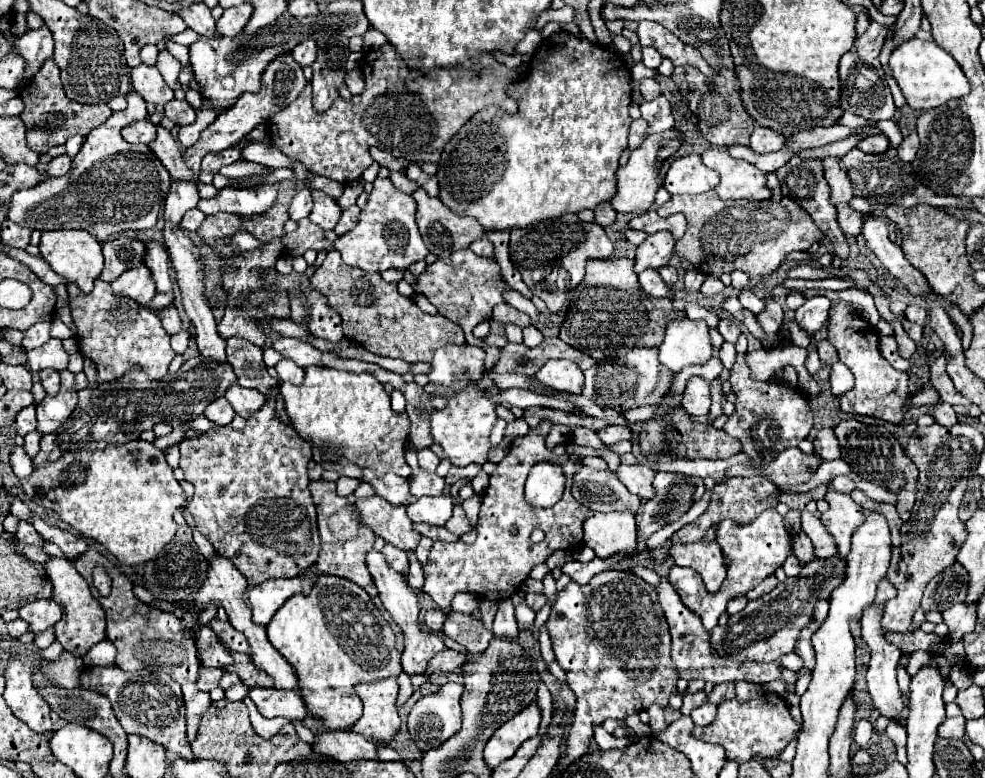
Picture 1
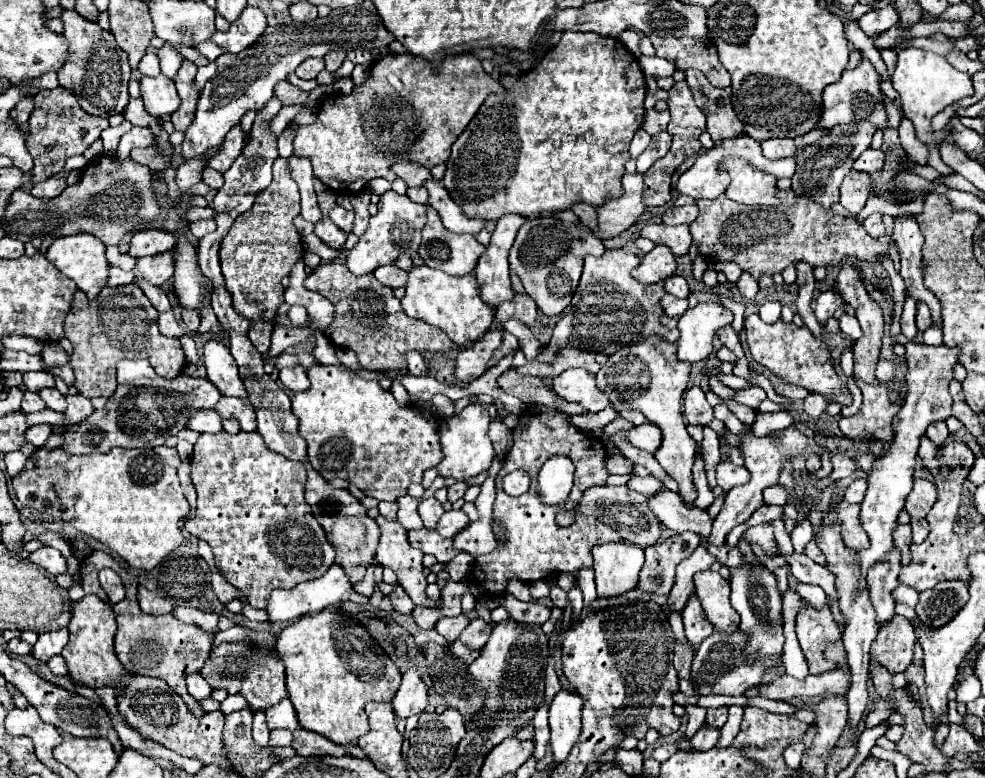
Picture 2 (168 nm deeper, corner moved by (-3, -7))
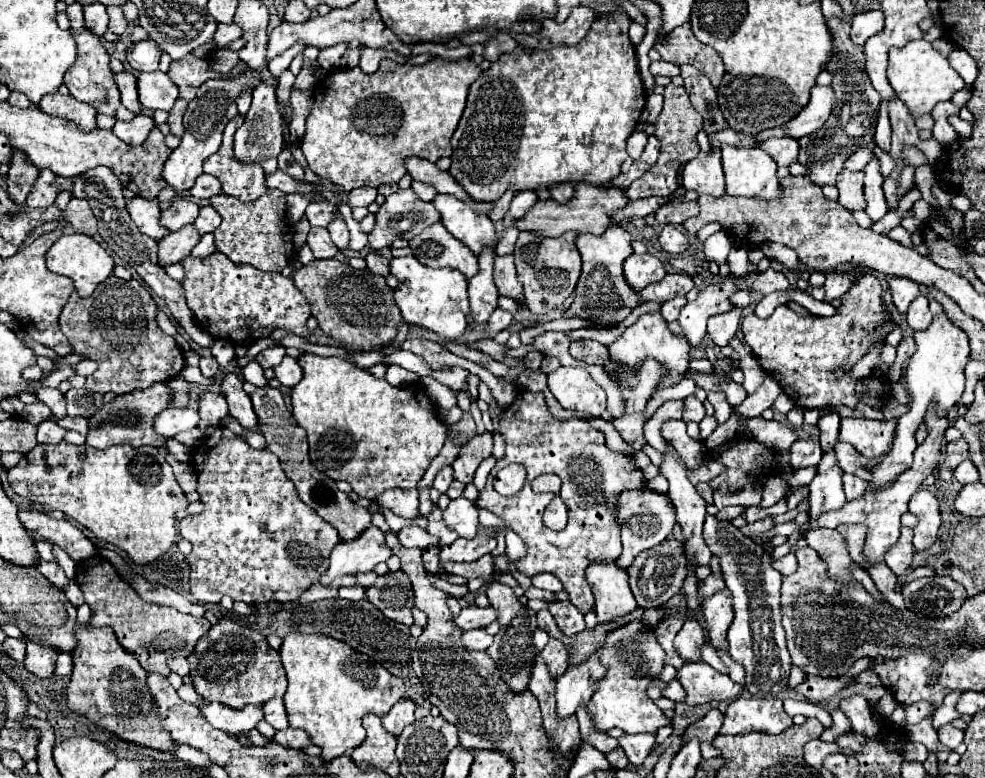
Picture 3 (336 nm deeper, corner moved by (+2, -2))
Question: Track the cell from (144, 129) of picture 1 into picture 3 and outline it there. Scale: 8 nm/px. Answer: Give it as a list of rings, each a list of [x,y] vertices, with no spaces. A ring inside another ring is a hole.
[[[139,113],[135,119],[131,121],[115,121],[115,127],[113,127],[113,133],[125,141],[127,145],[141,145],[149,131],[155,127],[153,123],[153,117],[145,115],[145,113]]]

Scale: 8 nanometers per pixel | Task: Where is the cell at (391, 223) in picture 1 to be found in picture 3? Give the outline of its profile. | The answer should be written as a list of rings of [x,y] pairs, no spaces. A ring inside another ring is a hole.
[[[399,189],[389,195],[375,217],[375,229],[373,233],[369,233],[369,247],[373,249],[389,247],[395,237],[411,239],[419,235],[425,227],[441,221],[435,205],[421,201],[413,193],[413,189]]]

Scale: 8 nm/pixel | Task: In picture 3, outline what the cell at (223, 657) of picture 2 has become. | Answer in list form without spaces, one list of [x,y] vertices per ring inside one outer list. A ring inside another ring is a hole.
[[[221,617],[215,625],[211,625],[211,629],[197,641],[195,651],[187,657],[187,661],[195,691],[203,699],[217,701],[231,709],[263,705],[273,697],[283,697],[287,689],[279,651],[273,651],[261,633],[241,627],[227,617]]]

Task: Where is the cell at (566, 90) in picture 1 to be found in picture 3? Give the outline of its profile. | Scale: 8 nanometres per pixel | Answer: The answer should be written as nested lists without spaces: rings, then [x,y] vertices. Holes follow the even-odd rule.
[[[613,11],[613,13],[601,13],[589,33],[585,35],[585,39],[579,45],[573,45],[571,49],[549,49],[549,51],[525,51],[521,47],[513,49],[511,53],[503,53],[499,57],[499,61],[491,63],[491,67],[487,71],[483,71],[483,75],[469,87],[469,95],[467,95],[467,107],[461,115],[461,121],[453,133],[451,145],[453,145],[453,155],[451,155],[451,169],[449,173],[465,187],[465,191],[475,199],[475,201],[497,201],[511,185],[515,185],[519,191],[523,189],[531,189],[535,191],[539,185],[551,187],[555,183],[591,183],[591,185],[603,185],[607,181],[611,181],[613,177],[619,175],[619,167],[621,163],[627,159],[627,151],[625,151],[625,143],[627,137],[635,131],[641,111],[645,107],[645,87],[637,69],[637,57],[635,57],[635,45],[629,39],[629,15],[625,11]]]

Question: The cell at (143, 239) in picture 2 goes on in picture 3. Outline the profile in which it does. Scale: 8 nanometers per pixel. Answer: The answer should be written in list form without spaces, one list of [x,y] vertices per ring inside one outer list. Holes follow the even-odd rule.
[[[133,197],[127,201],[127,213],[135,221],[141,233],[153,237],[155,241],[163,239],[169,231],[159,225],[159,205],[157,199],[143,199],[143,197]]]

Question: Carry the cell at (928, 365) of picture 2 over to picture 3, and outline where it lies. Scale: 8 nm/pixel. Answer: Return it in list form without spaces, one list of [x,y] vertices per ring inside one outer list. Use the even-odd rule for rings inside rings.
[[[939,313],[933,317],[931,325],[925,331],[915,331],[915,341],[917,341],[917,351],[909,359],[905,367],[905,383],[907,391],[911,397],[911,407],[909,411],[897,421],[897,433],[893,441],[893,449],[883,455],[883,461],[873,469],[873,483],[871,487],[883,487],[895,481],[899,473],[907,471],[913,463],[913,451],[917,449],[915,441],[915,431],[923,423],[925,413],[929,411],[931,401],[937,401],[937,413],[947,413],[963,395],[965,389],[965,365],[969,361],[969,339],[963,329],[955,327],[945,313]]]

